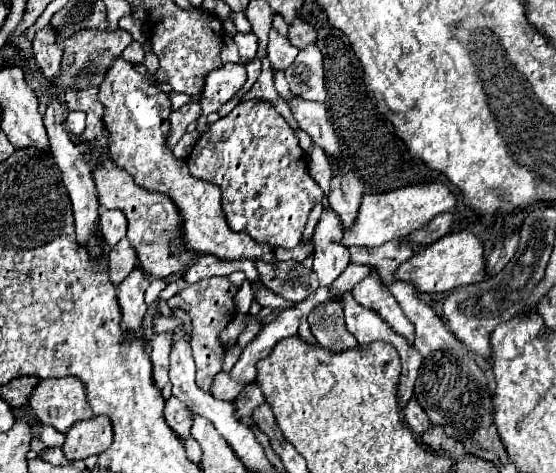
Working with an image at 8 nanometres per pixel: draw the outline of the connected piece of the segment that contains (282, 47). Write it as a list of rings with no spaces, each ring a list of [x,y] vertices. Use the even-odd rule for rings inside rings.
[[[270,27],[270,41],[268,41],[268,59],[274,69],[286,69],[294,57],[298,55],[298,47],[288,43],[286,37],[282,37],[274,27]]]

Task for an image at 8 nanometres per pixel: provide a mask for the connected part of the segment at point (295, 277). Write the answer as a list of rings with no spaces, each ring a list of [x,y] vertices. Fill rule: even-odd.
[[[256,261],[254,265],[264,285],[288,301],[298,303],[318,287],[318,277],[314,269],[308,269],[298,261],[284,261],[284,263]]]

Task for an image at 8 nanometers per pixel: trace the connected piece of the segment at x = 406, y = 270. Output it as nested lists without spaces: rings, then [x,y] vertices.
[[[456,231],[440,237],[436,243],[428,245],[424,251],[416,253],[410,261],[406,261],[396,273],[396,279],[412,281],[414,287],[424,293],[452,291],[462,285],[484,281],[486,277],[488,273],[486,273],[484,247],[482,247],[482,241],[472,231]]]

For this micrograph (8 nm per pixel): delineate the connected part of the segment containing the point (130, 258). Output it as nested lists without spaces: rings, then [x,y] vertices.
[[[122,239],[116,247],[110,249],[108,253],[108,261],[110,261],[110,281],[118,287],[122,283],[122,279],[132,271],[132,267],[138,263],[136,253],[132,249],[132,245],[128,243],[128,239]]]

